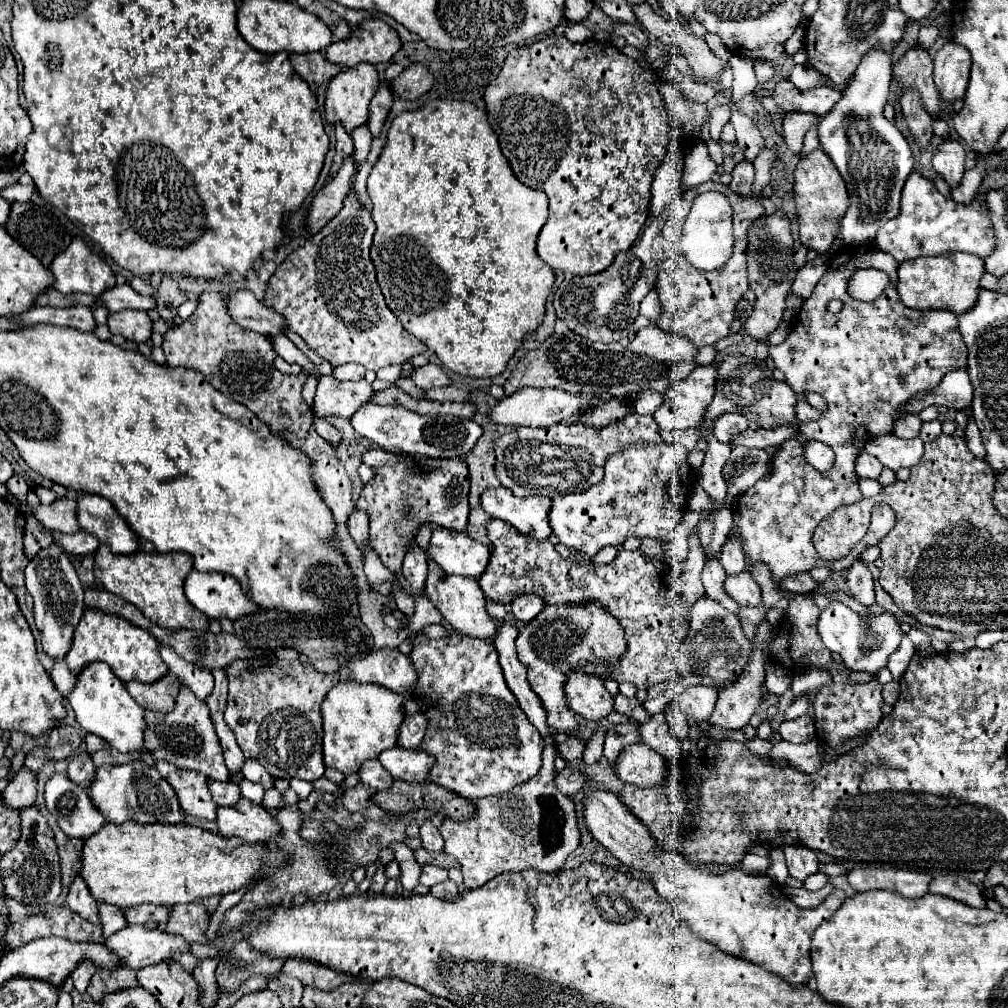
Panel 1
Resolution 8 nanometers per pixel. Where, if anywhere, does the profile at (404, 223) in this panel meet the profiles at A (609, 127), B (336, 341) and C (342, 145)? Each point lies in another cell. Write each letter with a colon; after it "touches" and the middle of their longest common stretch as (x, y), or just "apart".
A: touches (526, 186)
B: touches (380, 287)
C: apart

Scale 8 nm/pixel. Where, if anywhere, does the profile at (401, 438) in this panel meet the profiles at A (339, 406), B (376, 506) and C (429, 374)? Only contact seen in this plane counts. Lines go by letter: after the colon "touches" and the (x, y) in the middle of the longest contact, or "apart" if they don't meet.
A: touches (359, 407)
B: touches (430, 457)
C: apart

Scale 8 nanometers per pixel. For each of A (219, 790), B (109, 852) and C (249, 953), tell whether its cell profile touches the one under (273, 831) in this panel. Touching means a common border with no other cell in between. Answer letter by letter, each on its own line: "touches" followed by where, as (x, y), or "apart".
A: touches (230, 805)
B: touches (243, 840)
C: apart

